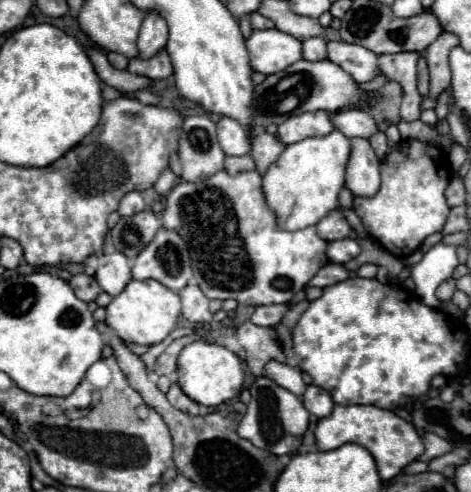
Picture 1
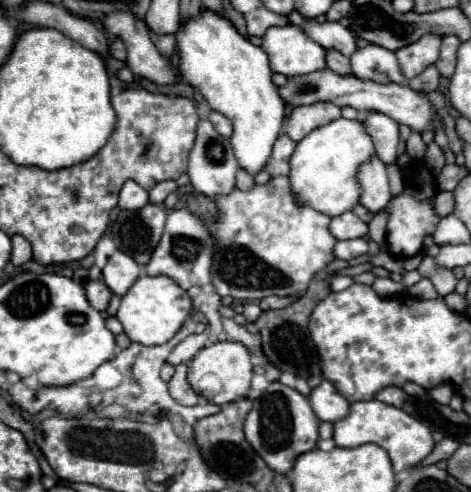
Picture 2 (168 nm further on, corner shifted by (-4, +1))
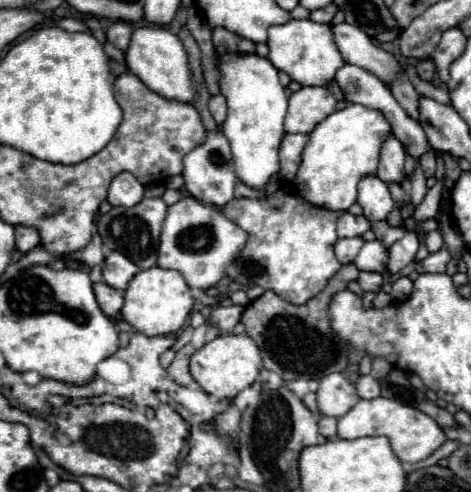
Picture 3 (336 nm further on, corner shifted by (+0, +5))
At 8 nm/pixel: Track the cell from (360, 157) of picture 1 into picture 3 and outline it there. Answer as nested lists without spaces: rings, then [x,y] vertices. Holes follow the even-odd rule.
[[[379,177],[361,179],[357,203],[361,205],[365,219],[369,219],[371,223],[385,221],[387,215],[395,209],[395,201],[393,201],[387,185]]]

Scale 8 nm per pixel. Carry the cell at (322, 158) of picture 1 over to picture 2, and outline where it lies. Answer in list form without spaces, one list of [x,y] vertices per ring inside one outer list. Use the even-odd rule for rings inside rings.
[[[335,119],[323,127],[311,131],[301,139],[289,159],[291,191],[301,207],[313,207],[315,211],[337,217],[343,211],[351,211],[359,201],[359,185],[355,179],[357,167],[375,153],[371,137],[363,131],[361,121]]]

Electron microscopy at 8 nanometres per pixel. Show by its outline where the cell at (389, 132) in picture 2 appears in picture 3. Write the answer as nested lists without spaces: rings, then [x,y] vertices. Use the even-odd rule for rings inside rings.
[[[395,137],[385,139],[383,149],[381,149],[381,161],[379,161],[377,177],[383,183],[387,183],[387,185],[391,185],[391,183],[403,183],[405,181],[403,163],[405,163],[403,145]]]

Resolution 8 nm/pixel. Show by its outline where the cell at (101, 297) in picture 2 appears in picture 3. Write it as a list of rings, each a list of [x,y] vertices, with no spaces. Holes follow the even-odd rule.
[[[95,283],[95,295],[97,295],[97,303],[103,309],[103,313],[107,317],[117,317],[123,301],[125,301],[125,291],[117,291],[113,287],[109,287],[107,283]]]

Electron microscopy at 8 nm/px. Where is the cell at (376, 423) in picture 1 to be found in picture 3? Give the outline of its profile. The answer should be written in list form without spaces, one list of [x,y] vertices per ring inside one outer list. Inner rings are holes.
[[[375,397],[375,399],[361,399],[347,415],[339,417],[339,437],[341,439],[359,439],[359,437],[375,437],[375,435],[385,435],[391,441],[391,447],[395,455],[401,461],[407,463],[417,463],[427,459],[433,451],[437,451],[445,441],[443,429],[423,411],[403,405],[395,399],[385,399],[385,397]]]

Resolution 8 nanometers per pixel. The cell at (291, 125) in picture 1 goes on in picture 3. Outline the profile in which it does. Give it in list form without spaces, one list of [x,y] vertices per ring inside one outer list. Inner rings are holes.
[[[301,87],[299,91],[291,93],[289,97],[289,111],[285,117],[285,131],[287,133],[311,133],[317,123],[321,123],[327,115],[335,111],[335,97],[329,93],[327,87]]]

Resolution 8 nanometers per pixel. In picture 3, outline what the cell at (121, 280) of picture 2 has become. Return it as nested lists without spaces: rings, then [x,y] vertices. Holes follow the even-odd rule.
[[[111,251],[105,259],[103,265],[103,277],[105,283],[111,285],[113,289],[127,289],[129,281],[137,275],[139,267],[135,267],[135,263],[131,263],[125,255],[119,255],[119,251]]]

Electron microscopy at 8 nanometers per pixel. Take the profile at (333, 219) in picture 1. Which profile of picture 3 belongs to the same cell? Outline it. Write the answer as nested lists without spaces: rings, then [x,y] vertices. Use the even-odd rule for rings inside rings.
[[[343,213],[337,223],[337,235],[339,237],[357,237],[363,235],[367,229],[371,229],[371,223],[363,217],[355,217],[351,213]]]

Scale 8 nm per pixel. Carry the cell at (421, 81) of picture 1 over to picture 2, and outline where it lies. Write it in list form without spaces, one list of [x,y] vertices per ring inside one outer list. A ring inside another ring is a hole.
[[[433,65],[427,67],[421,75],[417,75],[415,79],[409,81],[409,87],[415,91],[423,91],[423,93],[435,91],[439,87],[439,71]]]

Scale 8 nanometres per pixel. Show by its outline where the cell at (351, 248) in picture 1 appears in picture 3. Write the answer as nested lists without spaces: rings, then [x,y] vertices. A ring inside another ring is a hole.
[[[351,237],[351,239],[339,239],[337,245],[335,245],[335,255],[339,259],[341,265],[347,265],[347,263],[353,263],[353,259],[357,257],[359,249],[363,245],[363,239],[361,237]]]

